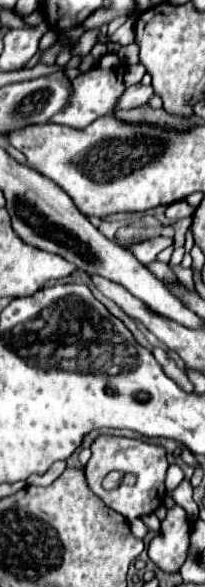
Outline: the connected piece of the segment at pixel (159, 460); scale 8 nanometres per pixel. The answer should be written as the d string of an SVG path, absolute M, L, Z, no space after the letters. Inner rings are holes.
M101 434L93 440L91 452L91 458L84 468L86 480L89 482L89 488L93 490L93 494L97 494L105 502L105 506L123 514L127 520L133 520L133 518L153 514L163 504L165 476L167 476L169 464L167 464L167 458L165 458L165 450L161 446L145 444L143 440L131 440L131 438L123 438L123 436ZM111 470L135 474L137 480L135 480L133 486L121 482L114 490L105 490L101 482Z

